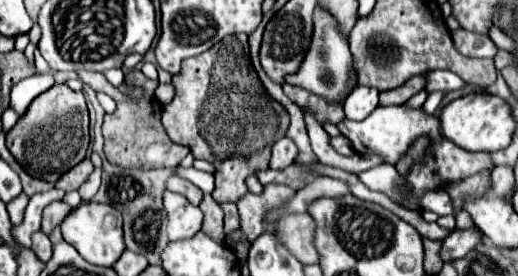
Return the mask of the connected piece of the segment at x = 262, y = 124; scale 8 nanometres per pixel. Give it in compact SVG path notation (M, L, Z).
M234 34L204 54L186 58L182 70L172 76L176 96L162 108L162 124L172 142L186 144L194 158L208 160L216 168L216 202L238 202L248 188L246 178L268 168L274 142L286 136L290 116L286 108L268 96L252 62L246 34Z

